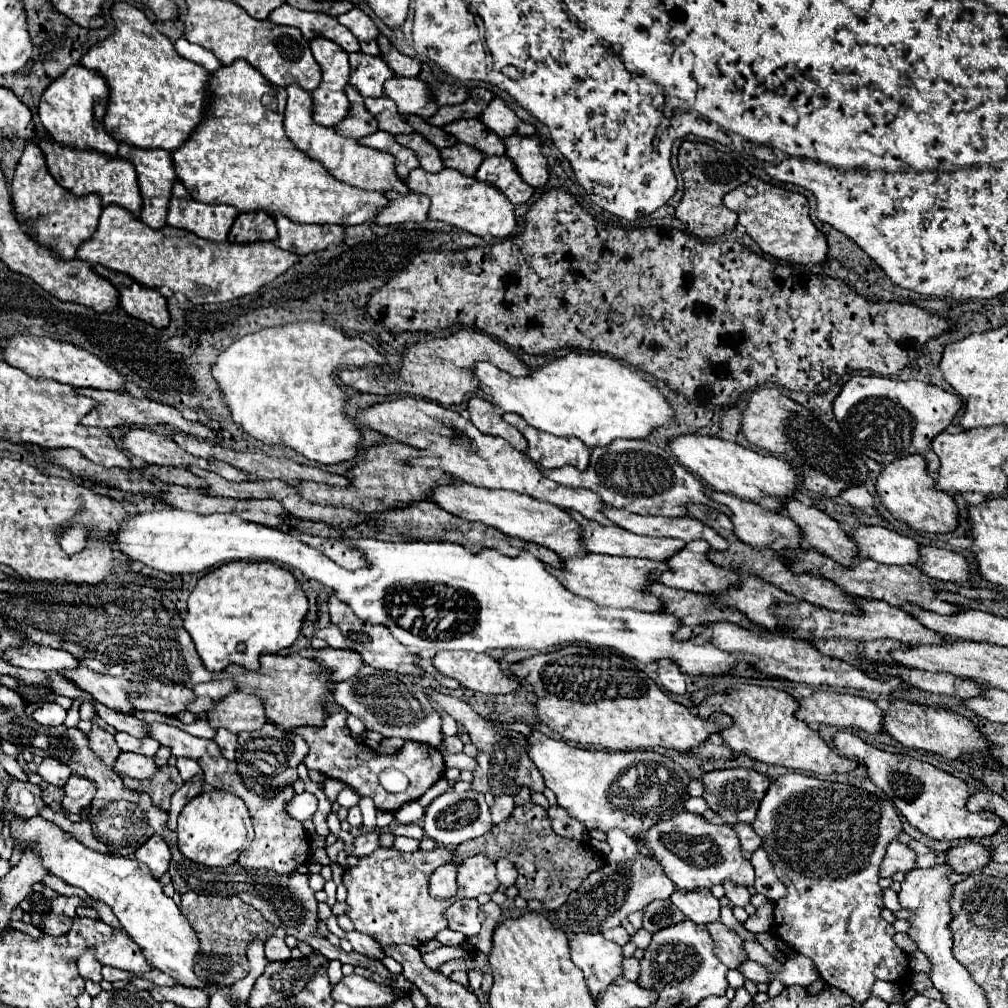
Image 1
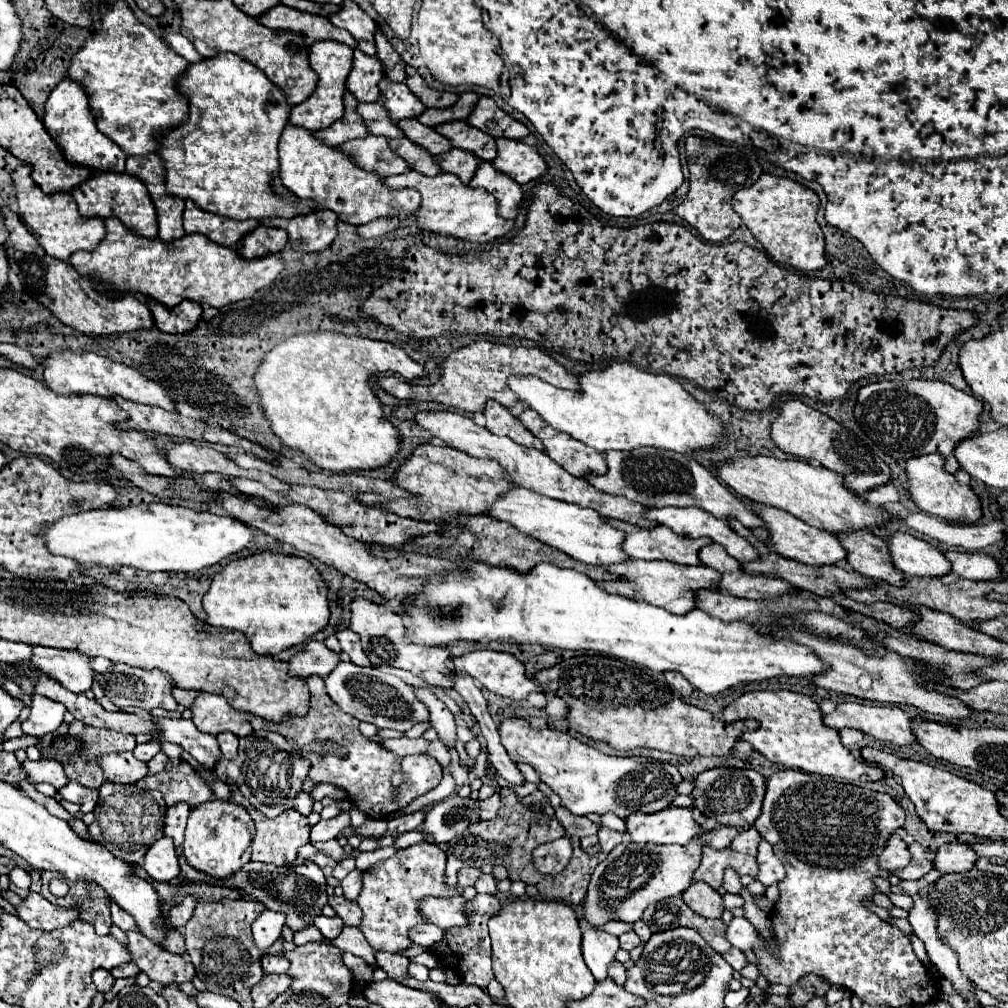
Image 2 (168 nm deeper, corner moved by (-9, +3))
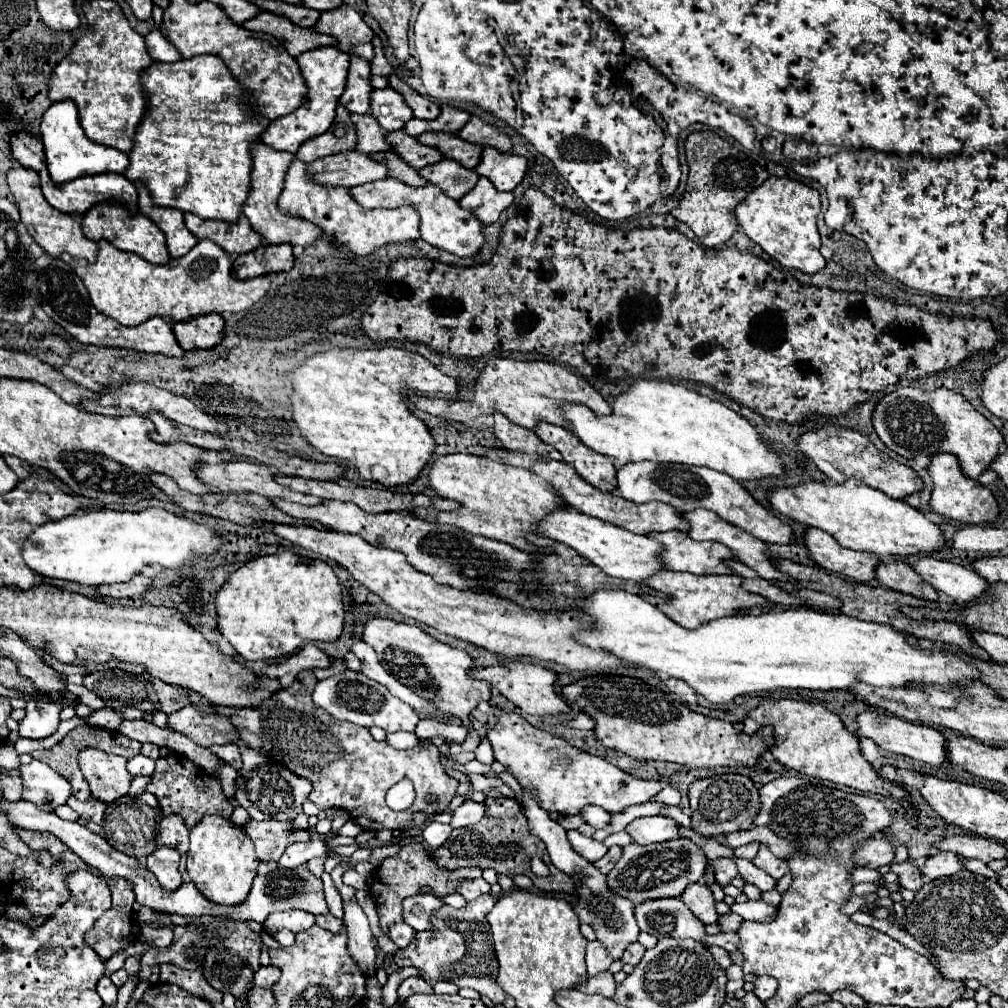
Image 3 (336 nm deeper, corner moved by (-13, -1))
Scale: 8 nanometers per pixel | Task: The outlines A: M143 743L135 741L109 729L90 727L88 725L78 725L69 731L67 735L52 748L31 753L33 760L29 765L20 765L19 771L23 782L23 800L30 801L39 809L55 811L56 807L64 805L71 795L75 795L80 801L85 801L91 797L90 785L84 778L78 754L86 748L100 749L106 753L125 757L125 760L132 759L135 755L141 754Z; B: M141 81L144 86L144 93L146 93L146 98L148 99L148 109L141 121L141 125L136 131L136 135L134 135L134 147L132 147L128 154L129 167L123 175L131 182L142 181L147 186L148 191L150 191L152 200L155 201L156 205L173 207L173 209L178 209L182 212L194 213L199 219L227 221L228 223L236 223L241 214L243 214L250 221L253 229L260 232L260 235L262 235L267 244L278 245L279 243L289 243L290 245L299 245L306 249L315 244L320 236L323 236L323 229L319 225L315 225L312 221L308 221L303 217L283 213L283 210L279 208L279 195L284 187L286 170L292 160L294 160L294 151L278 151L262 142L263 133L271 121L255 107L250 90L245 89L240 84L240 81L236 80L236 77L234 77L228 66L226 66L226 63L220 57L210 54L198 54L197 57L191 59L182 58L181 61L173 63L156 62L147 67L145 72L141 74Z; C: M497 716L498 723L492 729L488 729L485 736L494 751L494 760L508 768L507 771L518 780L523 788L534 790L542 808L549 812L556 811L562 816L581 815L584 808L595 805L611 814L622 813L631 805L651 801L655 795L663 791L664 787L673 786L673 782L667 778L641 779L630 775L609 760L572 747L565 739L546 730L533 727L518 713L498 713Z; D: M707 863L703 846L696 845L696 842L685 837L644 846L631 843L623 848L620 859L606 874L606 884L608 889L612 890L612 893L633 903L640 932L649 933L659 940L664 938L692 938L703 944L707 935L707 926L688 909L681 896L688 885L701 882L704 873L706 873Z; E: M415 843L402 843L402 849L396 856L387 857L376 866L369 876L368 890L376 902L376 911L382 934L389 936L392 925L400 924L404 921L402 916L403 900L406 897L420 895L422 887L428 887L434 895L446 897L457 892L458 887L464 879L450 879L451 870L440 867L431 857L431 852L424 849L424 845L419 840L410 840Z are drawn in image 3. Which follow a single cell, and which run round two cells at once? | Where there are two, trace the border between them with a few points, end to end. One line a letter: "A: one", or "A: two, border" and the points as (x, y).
A: two, border (33, 759), (41, 760), (57, 771), (69, 783), (73, 793)
B: two, border (263, 142), (257, 143), (252, 148), (250, 189), (241, 209), (243, 213)
C: one
D: two, border (680, 897), (656, 898), (646, 900), (635, 906)
E: one

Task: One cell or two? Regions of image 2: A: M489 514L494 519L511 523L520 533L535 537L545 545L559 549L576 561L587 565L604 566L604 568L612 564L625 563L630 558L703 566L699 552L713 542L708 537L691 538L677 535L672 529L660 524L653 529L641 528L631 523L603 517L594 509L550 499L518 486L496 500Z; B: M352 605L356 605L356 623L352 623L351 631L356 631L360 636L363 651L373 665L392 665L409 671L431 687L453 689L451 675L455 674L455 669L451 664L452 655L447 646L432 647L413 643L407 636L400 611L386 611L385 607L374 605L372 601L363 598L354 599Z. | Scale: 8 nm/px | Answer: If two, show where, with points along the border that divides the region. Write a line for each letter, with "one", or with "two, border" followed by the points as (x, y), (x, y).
A: two, border (607, 518), (615, 528), (619, 528), (624, 533), (621, 547), (630, 557)
B: one

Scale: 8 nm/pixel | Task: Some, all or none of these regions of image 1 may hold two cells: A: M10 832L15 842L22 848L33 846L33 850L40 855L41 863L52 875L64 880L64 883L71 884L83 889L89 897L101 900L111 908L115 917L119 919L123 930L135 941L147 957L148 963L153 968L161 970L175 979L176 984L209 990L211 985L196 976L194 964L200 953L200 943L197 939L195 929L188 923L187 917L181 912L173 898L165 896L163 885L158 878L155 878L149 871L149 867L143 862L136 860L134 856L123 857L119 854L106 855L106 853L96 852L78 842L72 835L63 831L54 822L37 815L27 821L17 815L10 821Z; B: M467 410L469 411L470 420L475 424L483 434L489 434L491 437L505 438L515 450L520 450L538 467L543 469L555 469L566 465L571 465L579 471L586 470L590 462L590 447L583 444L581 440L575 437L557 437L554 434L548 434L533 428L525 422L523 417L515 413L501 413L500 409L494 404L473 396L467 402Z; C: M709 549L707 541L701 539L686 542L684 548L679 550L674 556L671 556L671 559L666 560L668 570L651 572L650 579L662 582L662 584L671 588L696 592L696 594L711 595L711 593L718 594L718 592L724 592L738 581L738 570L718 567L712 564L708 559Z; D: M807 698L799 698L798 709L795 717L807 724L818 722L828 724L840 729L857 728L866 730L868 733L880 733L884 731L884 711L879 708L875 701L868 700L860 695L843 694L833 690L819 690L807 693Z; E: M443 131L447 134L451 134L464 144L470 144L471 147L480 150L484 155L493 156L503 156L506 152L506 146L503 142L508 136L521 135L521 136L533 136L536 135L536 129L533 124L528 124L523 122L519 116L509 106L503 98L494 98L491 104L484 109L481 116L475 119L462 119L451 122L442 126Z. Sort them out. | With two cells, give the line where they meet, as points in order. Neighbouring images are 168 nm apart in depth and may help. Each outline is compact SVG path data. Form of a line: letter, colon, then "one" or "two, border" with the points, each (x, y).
A: one
B: two, border (502, 413), (501, 416), (526, 441), (527, 446), (524, 452)
C: one
D: one
E: two, border (478, 119), (491, 130), (504, 138)

